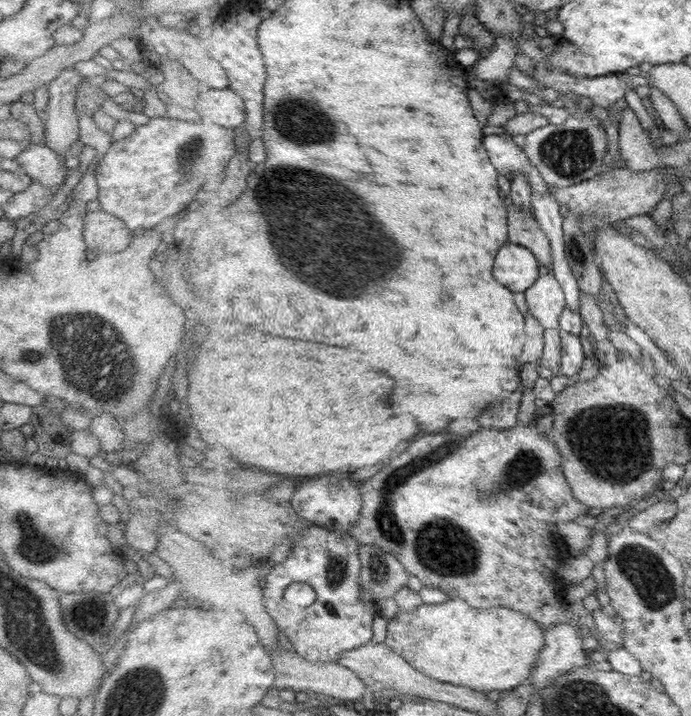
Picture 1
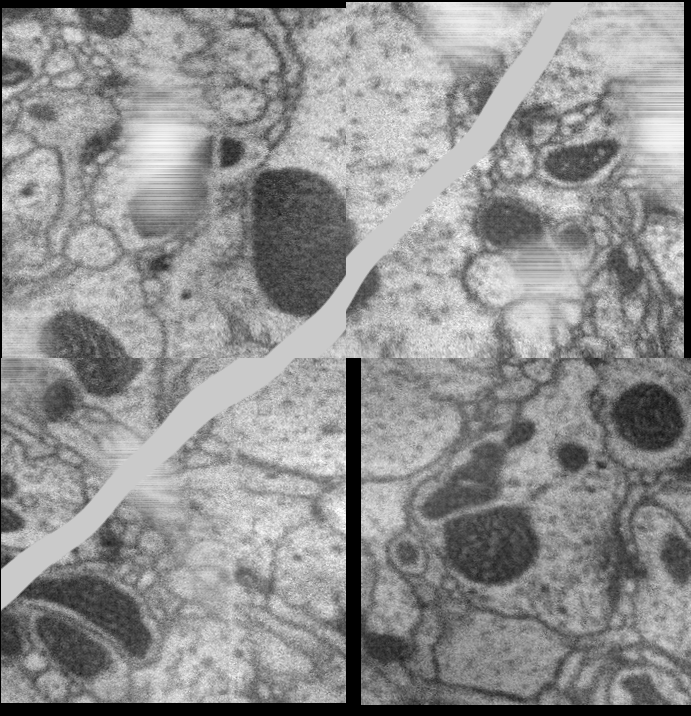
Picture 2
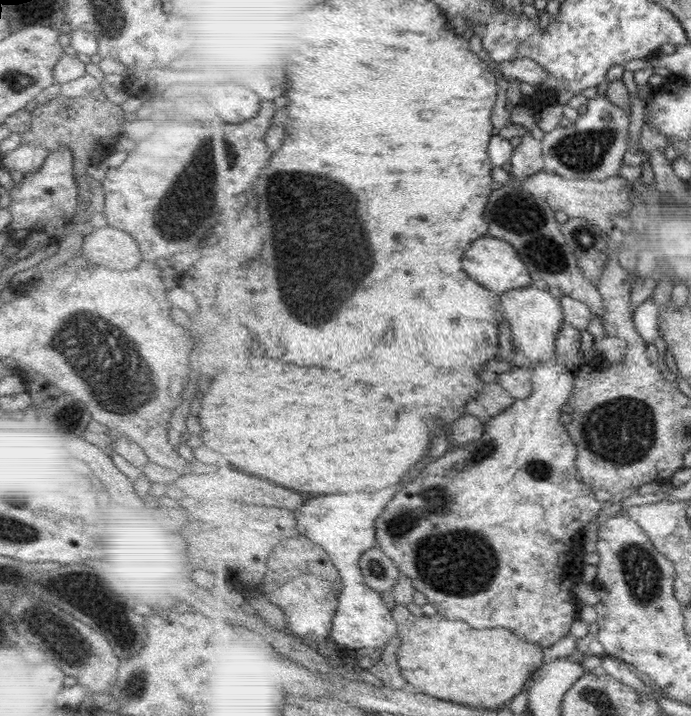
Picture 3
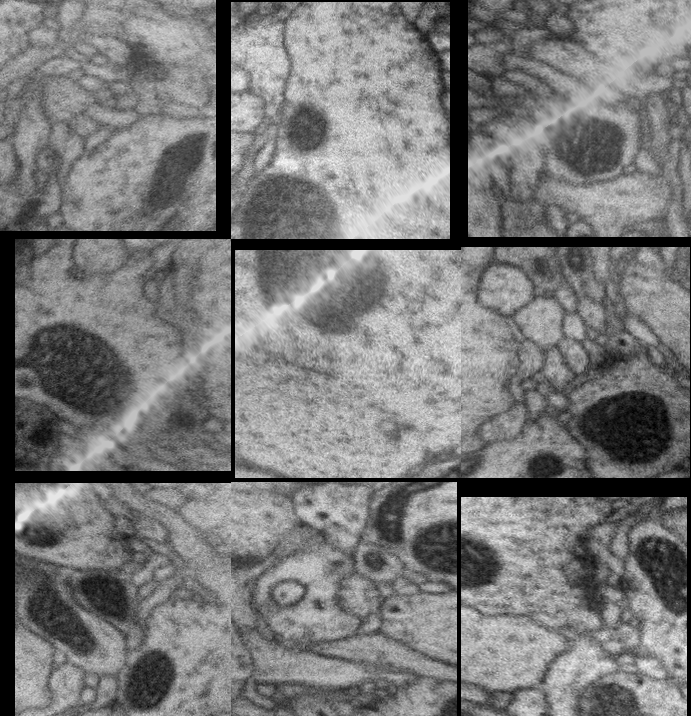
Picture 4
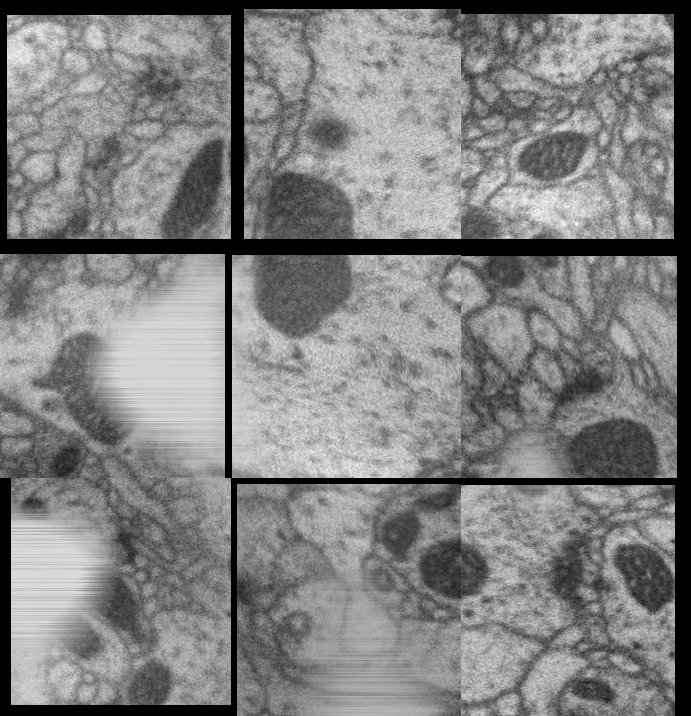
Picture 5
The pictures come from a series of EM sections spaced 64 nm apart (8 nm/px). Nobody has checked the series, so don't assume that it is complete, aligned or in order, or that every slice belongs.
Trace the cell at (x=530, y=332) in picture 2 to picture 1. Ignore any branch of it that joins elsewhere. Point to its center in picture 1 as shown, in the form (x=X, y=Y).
(x=547, y=300)

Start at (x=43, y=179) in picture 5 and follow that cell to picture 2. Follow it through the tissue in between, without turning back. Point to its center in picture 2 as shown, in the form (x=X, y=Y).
(x=16, y=144)

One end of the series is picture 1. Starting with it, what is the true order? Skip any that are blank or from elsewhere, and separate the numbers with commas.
1, 4, 5, 3, 2

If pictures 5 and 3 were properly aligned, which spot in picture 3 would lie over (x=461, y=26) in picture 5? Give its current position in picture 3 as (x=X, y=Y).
(x=486, y=16)

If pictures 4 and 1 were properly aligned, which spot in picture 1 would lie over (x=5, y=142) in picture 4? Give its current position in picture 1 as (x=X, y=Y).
(x=37, y=138)

